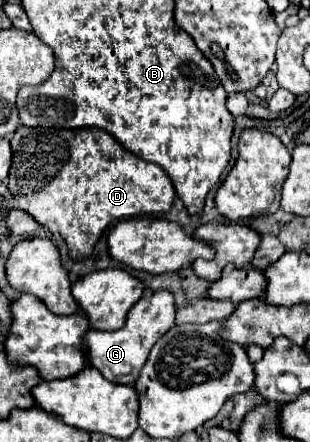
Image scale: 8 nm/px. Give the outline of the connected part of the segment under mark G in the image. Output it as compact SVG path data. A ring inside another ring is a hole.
M167 290L153 292L149 298L141 298L127 314L127 322L123 328L115 332L101 332L101 330L87 330L85 332L85 348L89 364L95 366L107 380L115 384L127 384L131 386L137 380L137 374L141 366L145 364L145 358L149 356L149 346L169 330L169 326L175 324L175 304L173 296Z

